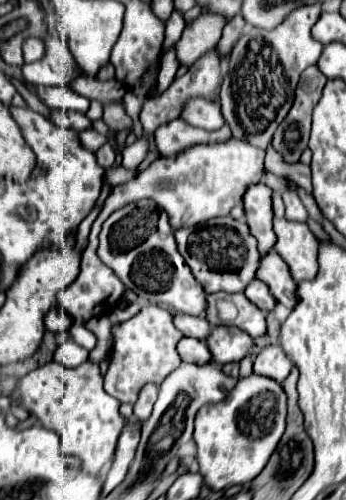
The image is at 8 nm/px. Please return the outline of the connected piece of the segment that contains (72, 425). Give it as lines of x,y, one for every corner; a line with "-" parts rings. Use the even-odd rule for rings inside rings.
49,362
19,380
21,404
33,412
43,428
55,430
61,438
61,452
81,460
81,468
93,476
105,476
111,468
115,446
125,426
119,414
119,400
103,390
99,366
85,362
79,368
65,368

